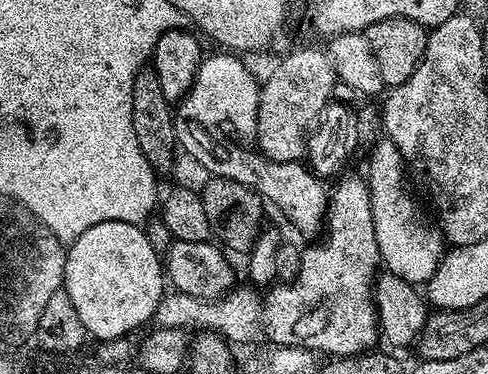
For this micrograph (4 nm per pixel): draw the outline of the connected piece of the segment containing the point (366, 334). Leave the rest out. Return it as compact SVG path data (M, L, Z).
M361 175L350 176L347 178L347 180L340 181L339 184L336 185L335 188L332 188L332 191L329 193L329 196L328 196L328 215L324 221L324 237L325 236L326 236L326 240L319 239L317 242L314 242L314 243L319 242L319 244L314 244L311 246L311 248L307 248L307 246L306 246L301 249L302 261L300 262L299 272L298 272L297 276L293 278L292 282L290 282L290 283L278 282L278 283L275 283L273 286L267 287L265 289L265 291L263 291L266 293L263 294L262 300L260 297L258 297L259 289L254 286L245 286L246 288L241 288L241 286L235 286L235 287L231 288L230 291L226 293L226 295L219 296L217 300L203 300L203 301L197 300L196 298L192 298L191 296L189 296L188 294L184 294L183 292L171 291L169 294L163 295L162 301L160 301L160 303L158 303L158 308L154 312L153 323L155 325L157 325L157 327L160 327L160 328L181 328L183 330L190 330L190 327L192 327L193 324L202 323L201 327L203 329L206 329L209 332L218 333L218 335L221 336L223 340L229 342L231 345L234 345L234 346L237 346L237 344L250 344L253 342L253 340L266 339L266 340L270 340L270 341L266 341L266 342L269 342L271 345L274 345L274 346L281 346L284 348L297 348L297 347L301 346L303 348L310 349L310 351L315 354L321 354L321 352L327 352L327 354L328 354L327 357L330 357L330 358L337 358L339 356L356 356L356 355L358 355L359 352L365 352L367 350L373 349L375 347L375 345L377 345L374 343L376 343L376 342L379 343L379 340L380 340L380 333L378 331L378 313L374 311L374 297L372 295L372 285L380 272L380 257L378 255L378 247L376 246L376 230L374 229L374 223L372 222L372 202L370 201L370 191L368 190L368 186L366 185L365 179L363 179L363 177Z

